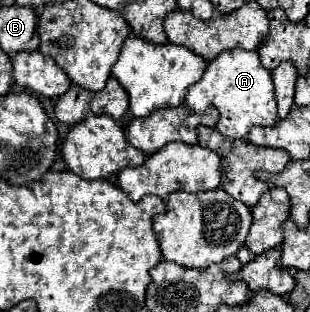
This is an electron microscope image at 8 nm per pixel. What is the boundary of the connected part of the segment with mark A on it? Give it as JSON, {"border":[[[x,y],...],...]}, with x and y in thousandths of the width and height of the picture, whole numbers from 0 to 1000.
{"border":[[[739,157],[706,170],[687,196],[674,196],[648,260],[603,285],[597,330],[629,362],[648,362],[668,337],[687,337],[706,356],[706,388],[694,401],[700,420],[745,446],[784,446],[810,407],[861,407],[894,381],[874,234],[842,208],[829,163]]]}

